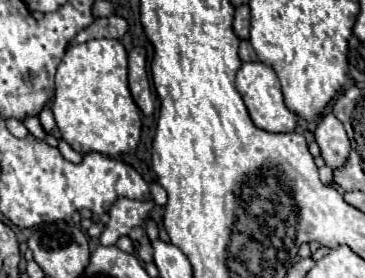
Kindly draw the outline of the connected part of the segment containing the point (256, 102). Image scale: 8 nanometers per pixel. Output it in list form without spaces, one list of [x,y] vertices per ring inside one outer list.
[[[258,61],[242,63],[242,67],[236,73],[236,87],[242,93],[244,103],[248,107],[248,113],[250,113],[256,127],[270,131],[270,133],[290,133],[290,131],[294,131],[296,115],[286,109],[284,99],[282,99],[282,91],[280,91],[280,81],[278,81],[272,67],[262,65]]]

